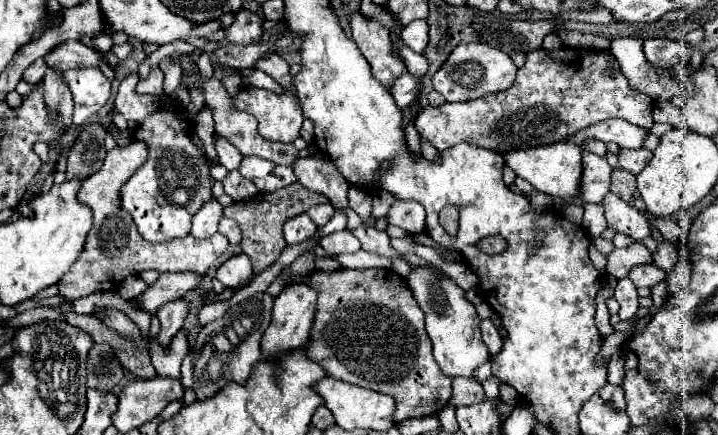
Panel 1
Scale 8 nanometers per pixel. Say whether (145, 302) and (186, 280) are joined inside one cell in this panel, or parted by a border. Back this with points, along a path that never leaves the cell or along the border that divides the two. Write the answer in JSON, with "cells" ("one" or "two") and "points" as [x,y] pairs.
{"cells":"one","points":[[168,293]]}

